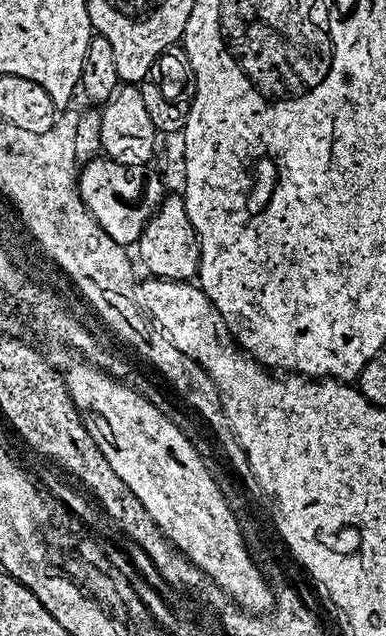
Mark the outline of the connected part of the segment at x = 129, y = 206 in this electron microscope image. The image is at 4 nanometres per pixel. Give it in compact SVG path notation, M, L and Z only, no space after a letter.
M107 158L89 160L79 169L78 187L82 202L114 242L135 245L148 225L148 219L164 200L164 180L154 169L146 164L123 164Z

